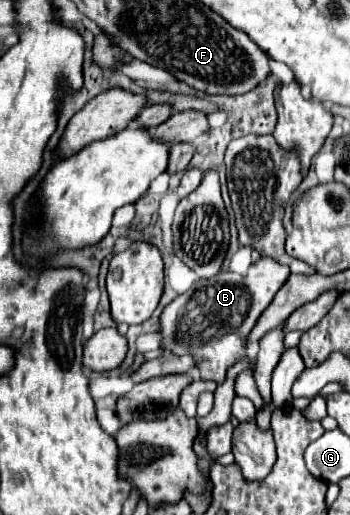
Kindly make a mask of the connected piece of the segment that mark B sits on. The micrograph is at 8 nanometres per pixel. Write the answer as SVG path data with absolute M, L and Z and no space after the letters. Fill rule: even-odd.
M261 257L249 267L247 275L217 273L211 279L199 279L187 293L175 297L163 309L159 317L163 351L195 355L199 359L199 377L223 383L227 367L247 357L247 335L287 277L289 267L275 263L271 257Z

